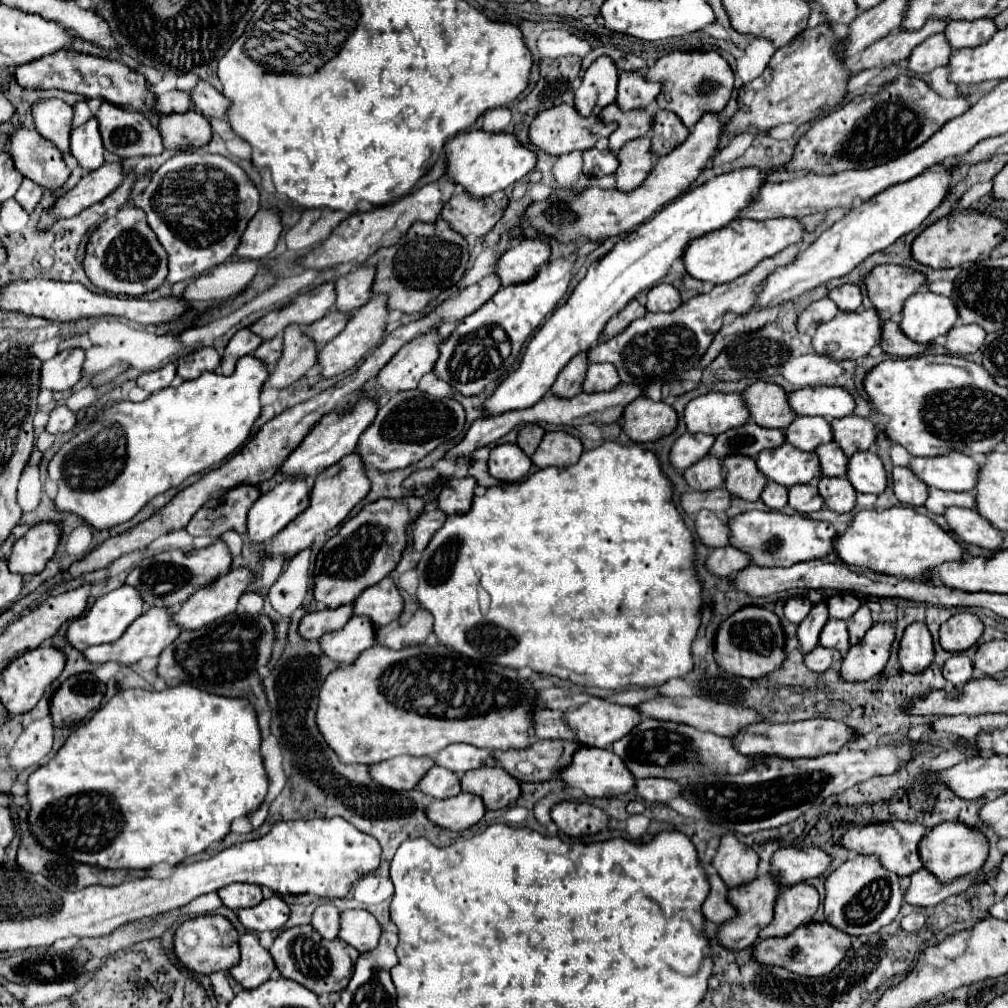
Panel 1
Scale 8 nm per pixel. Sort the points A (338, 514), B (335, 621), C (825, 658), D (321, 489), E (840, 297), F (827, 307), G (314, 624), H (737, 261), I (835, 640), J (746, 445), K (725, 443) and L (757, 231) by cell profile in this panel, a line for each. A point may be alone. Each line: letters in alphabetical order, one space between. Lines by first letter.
A D
B G
C
E
F
H L
I
J K

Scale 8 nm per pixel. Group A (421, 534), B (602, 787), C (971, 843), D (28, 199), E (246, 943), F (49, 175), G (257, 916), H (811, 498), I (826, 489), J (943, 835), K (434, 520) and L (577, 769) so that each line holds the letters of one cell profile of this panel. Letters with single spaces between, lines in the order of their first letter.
A K
B L
C J
D
E
F
G
H
I

